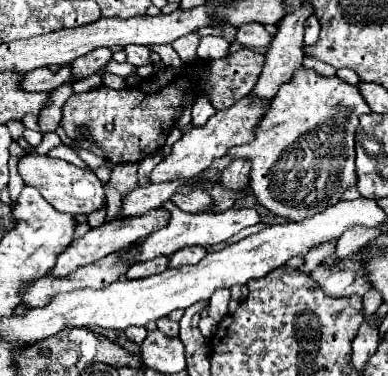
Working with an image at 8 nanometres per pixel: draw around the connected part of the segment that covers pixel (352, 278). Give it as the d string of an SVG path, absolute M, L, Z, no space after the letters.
M345 259L345 263L339 263L339 267L335 269L317 267L309 277L329 297L365 295L371 289L371 285L363 281L363 273L359 273L359 265L355 265L355 259Z

